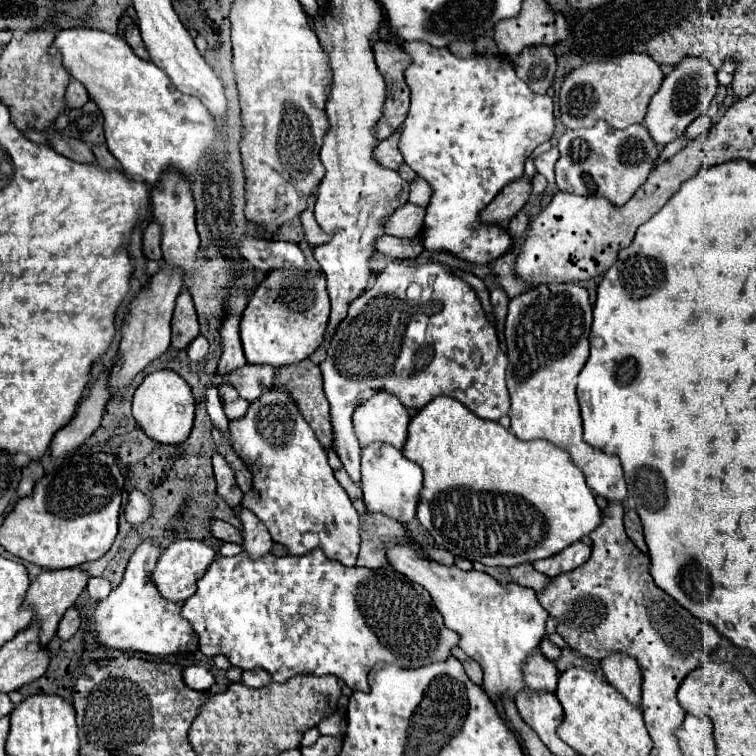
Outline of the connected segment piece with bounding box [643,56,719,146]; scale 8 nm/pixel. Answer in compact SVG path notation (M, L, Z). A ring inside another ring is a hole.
M695 56L685 58L681 64L673 66L673 70L665 76L659 92L653 96L647 116L645 116L645 126L649 130L649 134L653 136L653 140L659 146L665 146L677 138L683 136L685 128L701 114L707 112L711 100L715 98L717 92L717 72L715 68L709 64L709 60L701 60Z

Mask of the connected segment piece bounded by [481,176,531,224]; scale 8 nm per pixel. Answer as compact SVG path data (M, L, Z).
M521 176L515 182L507 184L497 198L481 212L481 220L487 224L507 224L529 200L531 180Z

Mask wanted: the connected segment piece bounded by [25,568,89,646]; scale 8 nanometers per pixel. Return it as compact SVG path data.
M69 568L69 570L41 572L37 576L37 580L31 582L25 606L31 608L35 612L35 620L41 622L41 644L43 646L49 644L49 640L55 636L59 620L75 604L75 600L79 598L79 594L83 592L83 588L87 586L87 580L89 580L89 574L85 570L81 570L81 568Z

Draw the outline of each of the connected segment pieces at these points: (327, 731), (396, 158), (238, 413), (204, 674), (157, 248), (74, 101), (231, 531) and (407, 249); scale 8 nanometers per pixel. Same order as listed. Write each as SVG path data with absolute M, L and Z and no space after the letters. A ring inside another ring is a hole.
M335 712L335 714L331 714L329 718L325 718L325 720L319 724L317 730L319 730L323 736L343 738L343 736L345 736L345 730L347 730L347 722L345 722L345 718L343 718L339 712Z
M395 132L393 136L389 136L387 140L381 140L375 150L373 150L373 156L377 160L381 160L381 164L389 170L397 170L399 164L403 164L403 156L397 148L397 138L399 138L399 132Z
M221 384L219 386L219 396L221 396L221 404L223 404L223 410L225 410L225 416L229 420L241 418L249 408L249 402L245 398L241 398L239 392L233 386Z
M189 666L185 668L185 684L195 690L209 690L213 686L213 674L203 666Z
M155 220L143 230L143 256L149 260L161 260L161 226Z
M71 80L69 86L67 86L67 94L65 94L65 100L67 100L67 106L69 108L81 108L87 104L89 100L89 94L85 90L85 86L77 80Z
M211 520L209 524L209 530L215 538L223 540L223 542L235 542L235 544L241 544L243 538L241 538L241 530L233 528L231 524L223 522L223 520Z
M384 235L375 241L376 250L389 258L411 259L419 256L424 250L421 239L400 240L394 236Z

